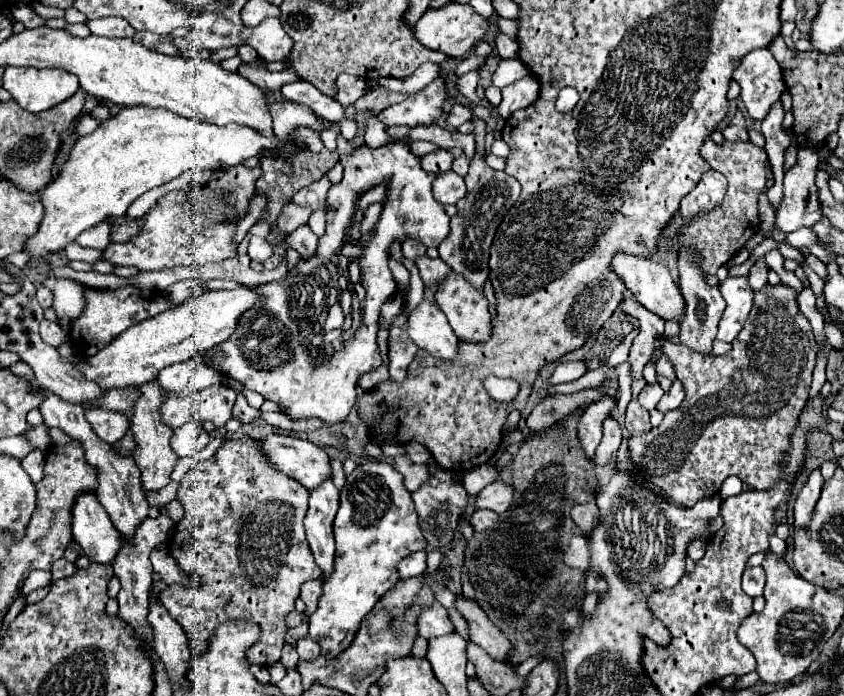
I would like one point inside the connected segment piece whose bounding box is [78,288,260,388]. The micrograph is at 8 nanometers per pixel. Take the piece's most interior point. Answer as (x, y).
(135, 357)

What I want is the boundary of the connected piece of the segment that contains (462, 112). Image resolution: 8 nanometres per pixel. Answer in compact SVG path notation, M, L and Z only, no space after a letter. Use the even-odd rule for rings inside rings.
M452 106L452 110L448 112L448 118L446 122L452 126L452 128L460 128L464 122L468 122L472 116L472 110L466 108L466 106Z

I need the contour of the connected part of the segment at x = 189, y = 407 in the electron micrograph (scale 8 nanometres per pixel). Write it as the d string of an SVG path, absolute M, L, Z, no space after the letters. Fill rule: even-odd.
M170 396L164 406L160 406L160 418L162 422L174 430L192 420L192 412L196 406L196 398L174 398Z

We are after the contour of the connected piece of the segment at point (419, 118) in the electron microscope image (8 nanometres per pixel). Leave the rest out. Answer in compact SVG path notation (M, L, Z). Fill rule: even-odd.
M436 78L432 84L428 84L424 90L420 90L418 94L406 98L400 104L392 104L388 108L384 108L378 114L378 120L386 126L418 126L418 124L432 124L440 114L442 114L442 106L446 102L446 88L444 88L444 80ZM396 108L400 108L404 118L396 118L394 120L394 112Z

